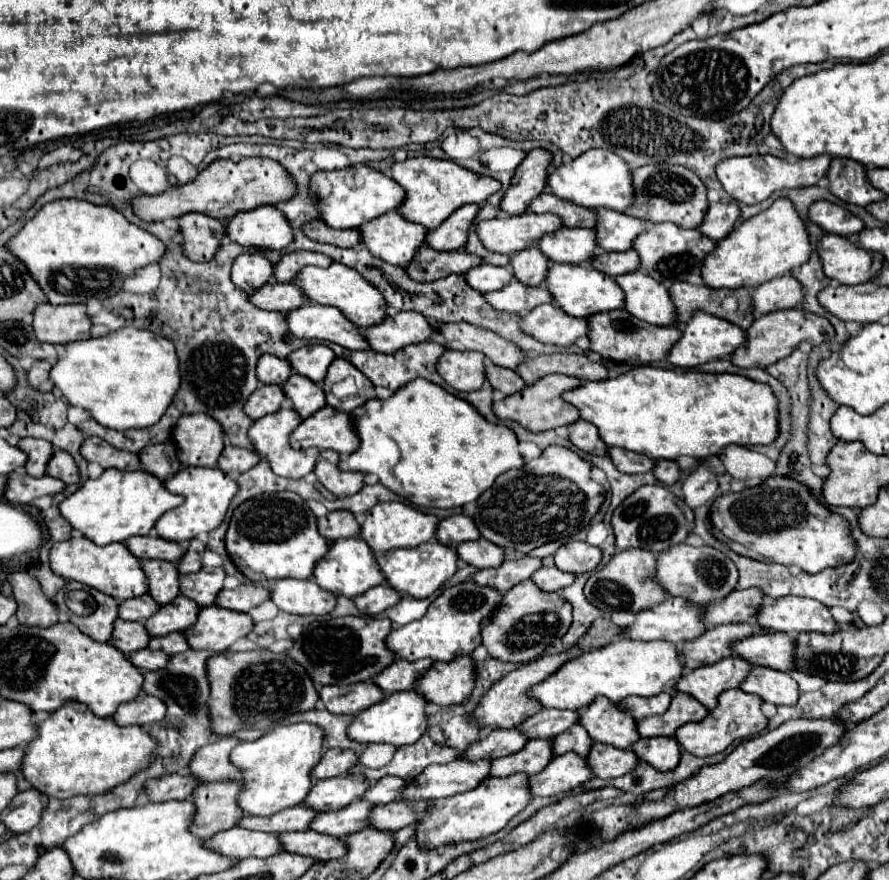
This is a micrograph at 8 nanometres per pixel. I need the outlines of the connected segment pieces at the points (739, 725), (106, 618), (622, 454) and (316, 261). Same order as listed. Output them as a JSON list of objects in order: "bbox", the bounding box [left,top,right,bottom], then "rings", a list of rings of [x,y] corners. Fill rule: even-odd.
[{"bbox":[674,689,768,757],"rings":[[[728,689],[722,695],[718,695],[718,705],[698,723],[686,723],[676,733],[674,739],[680,743],[682,749],[696,757],[710,757],[716,753],[722,753],[730,743],[752,739],[754,735],[762,733],[768,725],[768,719],[760,711],[760,697],[754,697],[750,693],[742,693],[742,689]]]},{"bbox":[54,581,118,643],"rings":[[[70,581],[68,585],[64,585],[64,589],[60,589],[54,597],[54,605],[58,607],[58,611],[66,613],[70,617],[70,623],[74,623],[78,629],[82,629],[82,633],[86,633],[88,637],[94,637],[94,641],[100,641],[100,643],[106,643],[110,641],[112,637],[112,627],[114,627],[114,621],[118,619],[118,603],[110,597],[110,595],[104,595],[96,589],[88,589],[88,587],[82,587],[80,583],[74,583]],[[70,589],[86,589],[90,595],[94,595],[96,599],[96,611],[90,615],[90,617],[76,617],[64,603],[64,595],[66,591]]]},{"bbox":[608,447,654,473],"rings":[[[610,447],[608,457],[614,463],[614,467],[622,473],[648,473],[654,467],[654,461],[650,457],[642,457],[638,453],[630,453],[618,447]]]},{"bbox":[274,251,332,283],"rings":[[[294,251],[294,253],[286,253],[284,257],[280,257],[280,261],[274,265],[274,279],[280,283],[288,283],[294,279],[294,275],[308,265],[316,265],[316,267],[326,267],[330,265],[332,259],[322,255],[322,253],[310,253],[310,251]]]}]

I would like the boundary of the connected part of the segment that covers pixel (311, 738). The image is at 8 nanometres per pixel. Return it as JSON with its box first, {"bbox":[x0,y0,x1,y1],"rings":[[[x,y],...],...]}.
{"bbox":[230,723,326,817],"rings":[[[308,723],[278,725],[256,741],[238,743],[230,753],[230,763],[242,773],[242,789],[236,797],[238,807],[242,807],[246,815],[268,817],[282,809],[300,805],[312,787],[310,771],[320,761],[322,751],[326,751],[322,745],[322,731]]]}

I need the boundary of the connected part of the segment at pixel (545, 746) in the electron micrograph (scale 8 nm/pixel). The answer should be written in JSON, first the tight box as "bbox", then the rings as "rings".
{"bbox":[490,739,552,777],"rings":[[[532,739],[518,753],[502,757],[498,761],[492,761],[490,775],[492,777],[508,777],[514,773],[536,775],[544,769],[544,765],[548,765],[550,759],[552,759],[552,741]]]}

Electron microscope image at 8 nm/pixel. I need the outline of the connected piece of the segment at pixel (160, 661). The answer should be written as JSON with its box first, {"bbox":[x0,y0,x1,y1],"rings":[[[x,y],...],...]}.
{"bbox":[126,649,168,671],"rings":[[[140,649],[140,651],[134,651],[134,653],[126,655],[126,659],[128,659],[134,667],[138,667],[138,669],[142,669],[142,671],[158,671],[158,669],[162,669],[162,667],[166,665],[168,655],[162,653],[162,651]]]}

